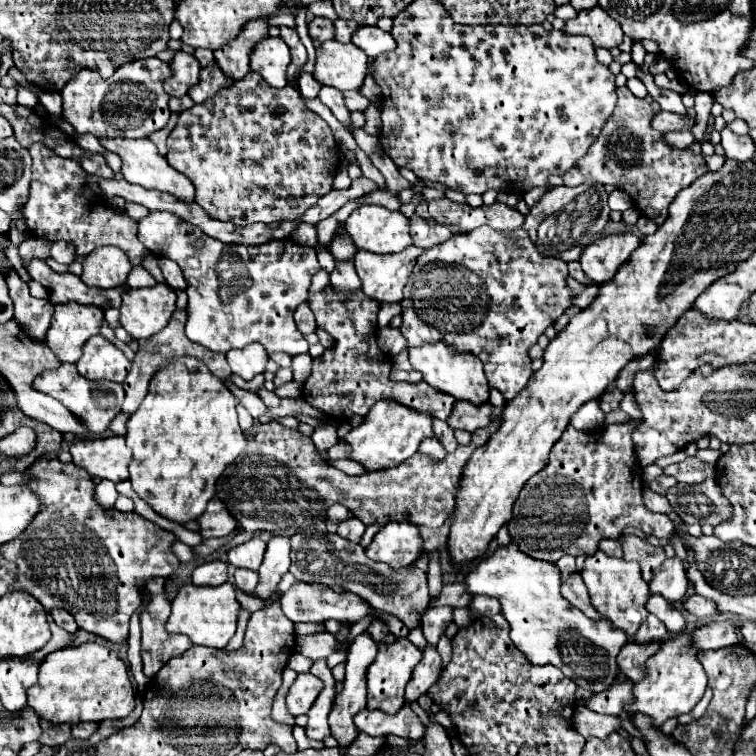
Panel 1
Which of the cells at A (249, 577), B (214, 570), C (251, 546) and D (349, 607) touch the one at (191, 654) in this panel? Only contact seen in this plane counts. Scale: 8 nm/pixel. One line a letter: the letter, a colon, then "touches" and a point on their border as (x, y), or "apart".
A: touches (257, 581)
B: apart
C: touches (263, 556)
D: touches (283, 612)

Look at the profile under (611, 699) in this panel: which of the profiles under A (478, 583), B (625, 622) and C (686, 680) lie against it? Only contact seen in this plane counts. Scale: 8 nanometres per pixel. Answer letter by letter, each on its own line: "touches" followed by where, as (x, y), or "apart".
A: touches (604, 689)
B: apart
C: touches (630, 701)

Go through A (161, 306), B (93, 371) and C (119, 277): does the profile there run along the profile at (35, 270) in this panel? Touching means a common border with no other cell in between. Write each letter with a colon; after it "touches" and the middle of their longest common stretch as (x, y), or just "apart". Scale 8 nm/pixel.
A: touches (121, 298)
B: apart
C: touches (99, 286)

